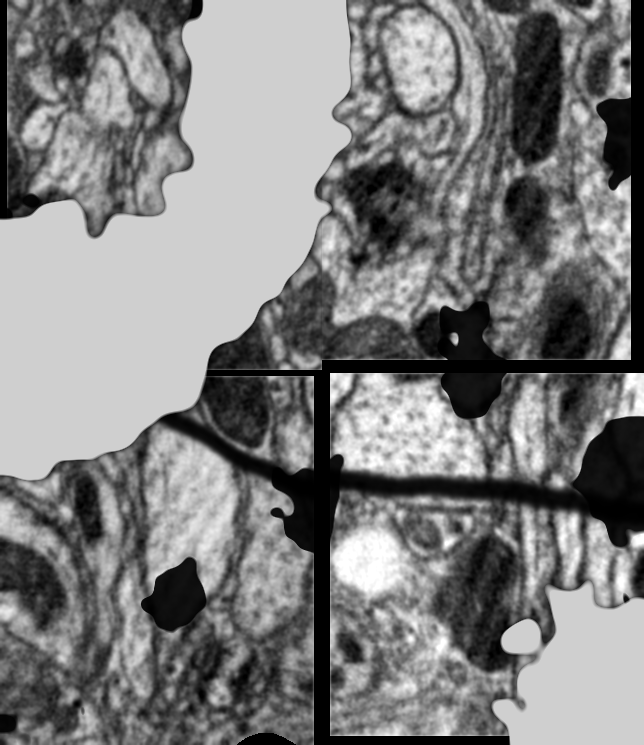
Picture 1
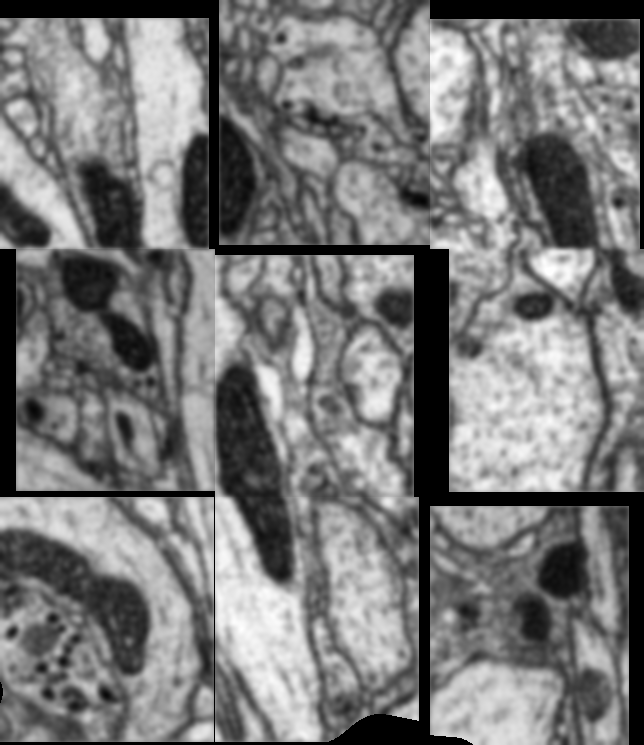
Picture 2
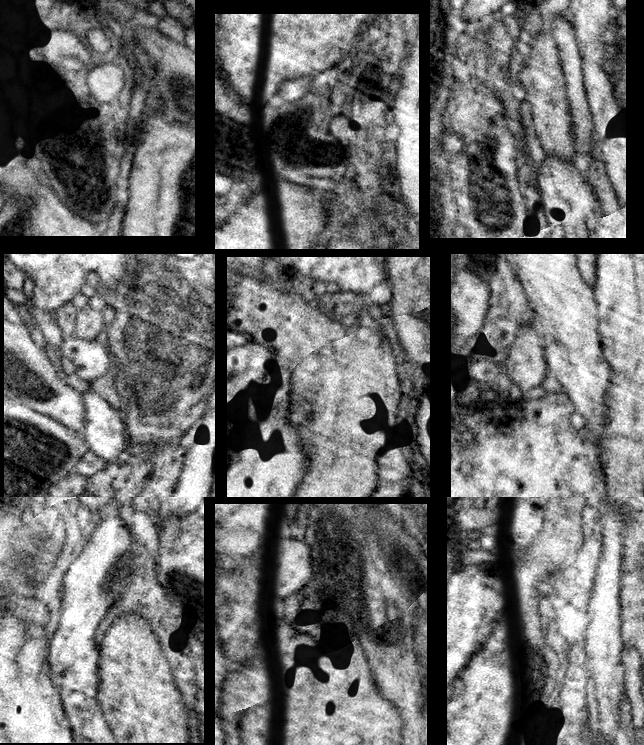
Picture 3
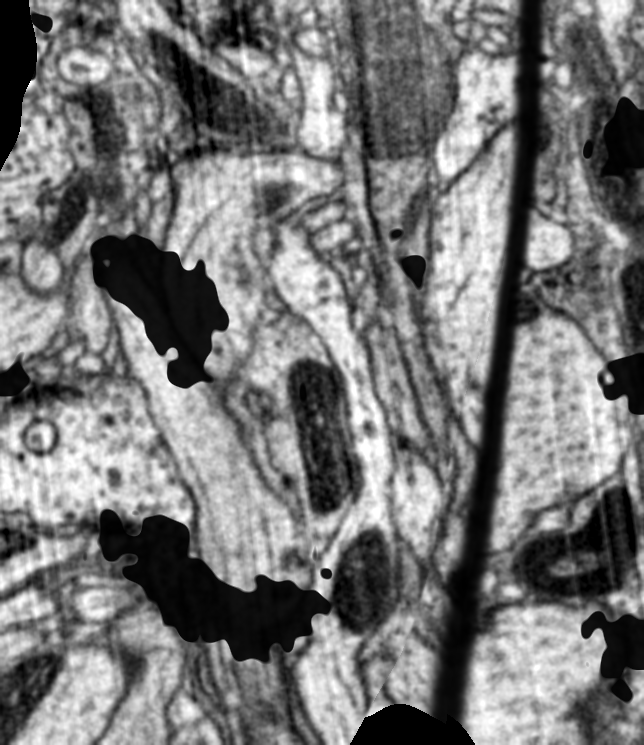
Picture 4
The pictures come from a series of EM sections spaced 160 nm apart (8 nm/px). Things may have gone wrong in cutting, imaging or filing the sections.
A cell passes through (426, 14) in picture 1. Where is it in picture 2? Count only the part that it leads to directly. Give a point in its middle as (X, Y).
(432, 81)

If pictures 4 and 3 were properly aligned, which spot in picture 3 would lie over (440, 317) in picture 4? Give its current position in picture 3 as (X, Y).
(609, 72)

